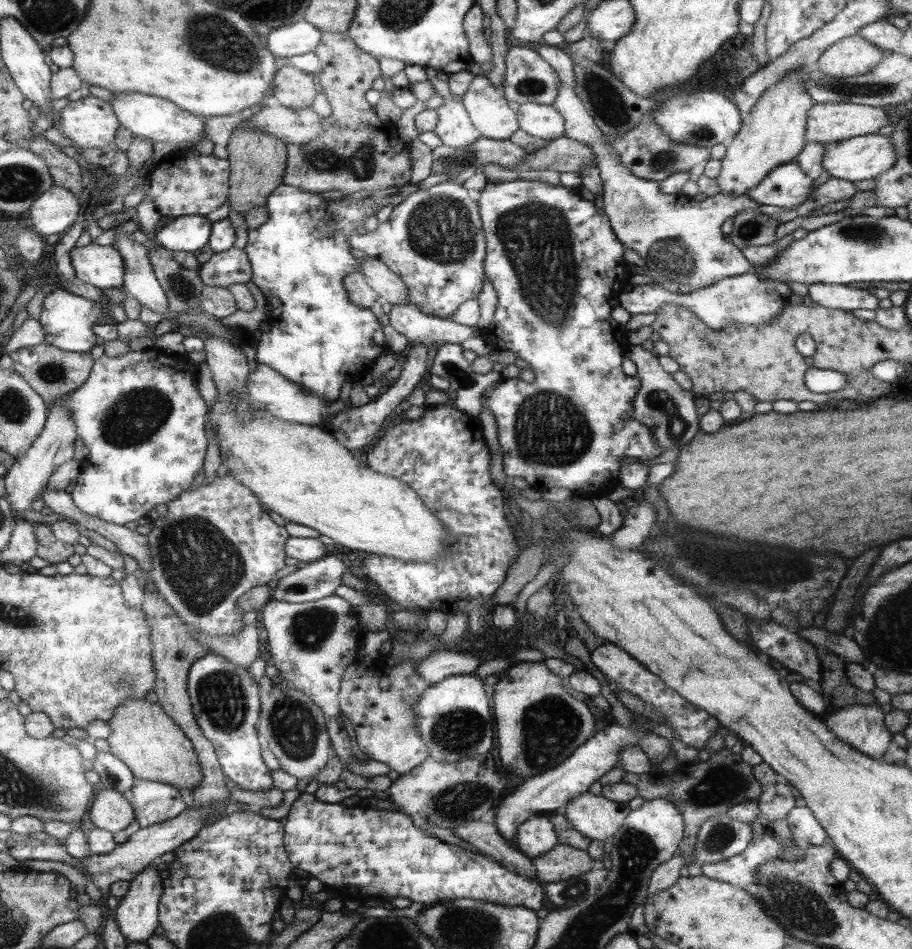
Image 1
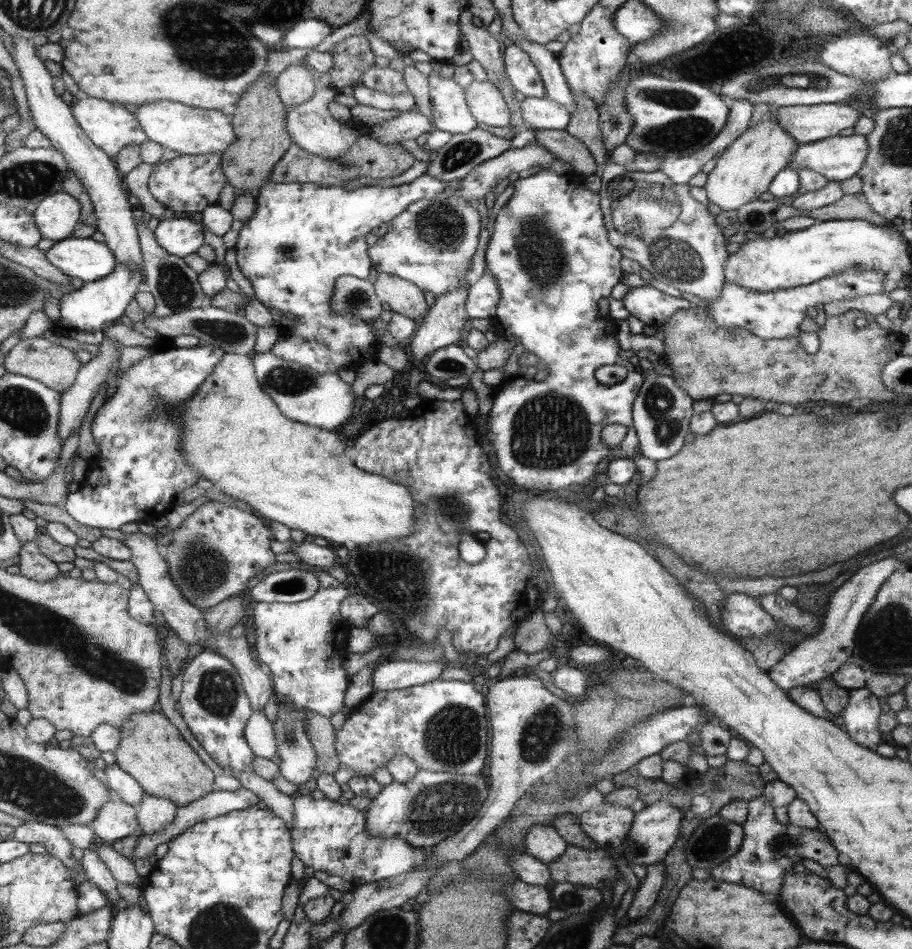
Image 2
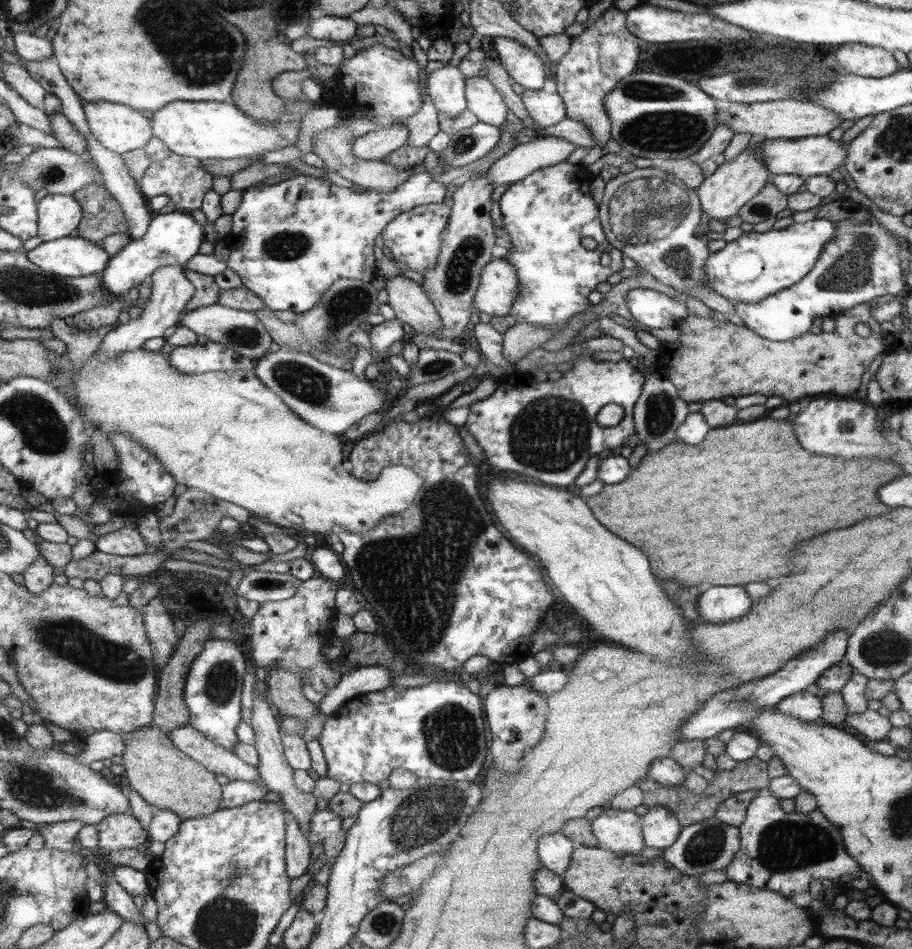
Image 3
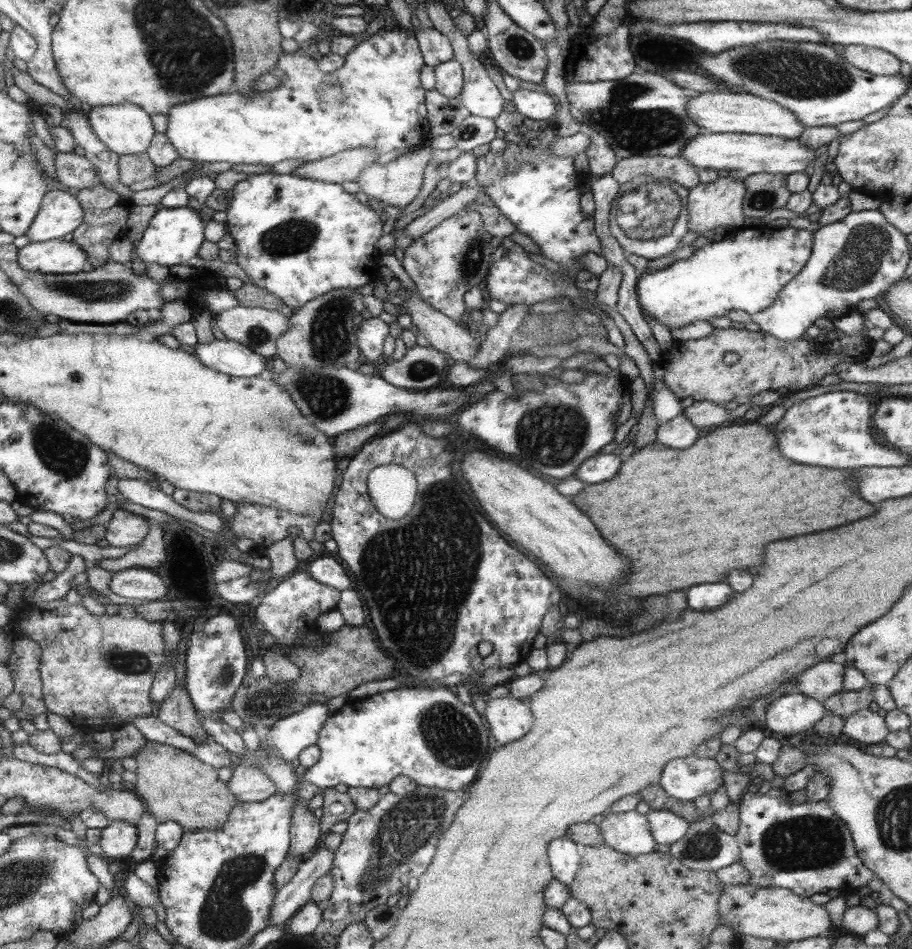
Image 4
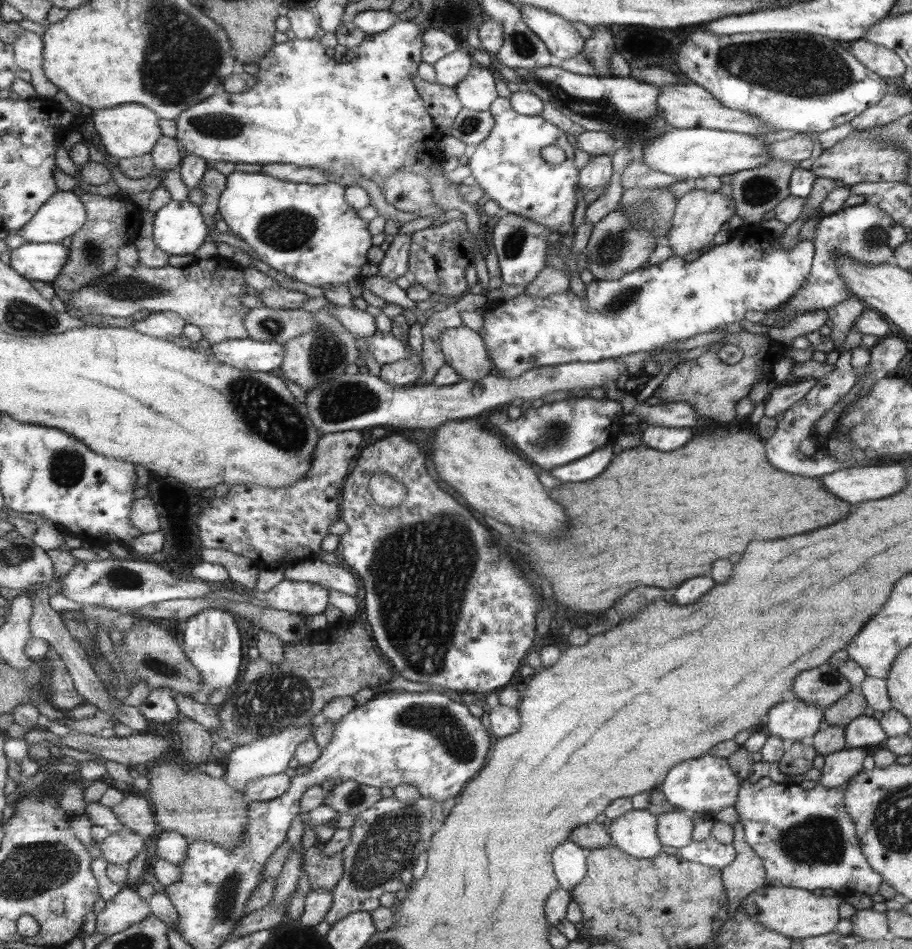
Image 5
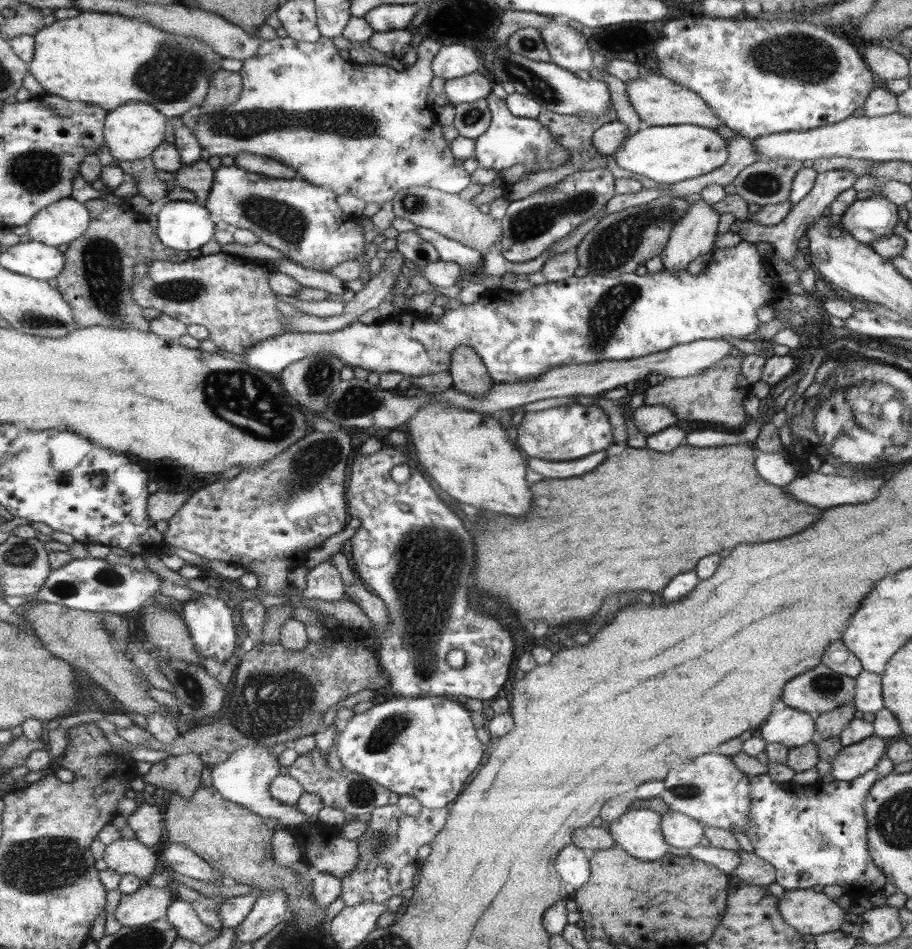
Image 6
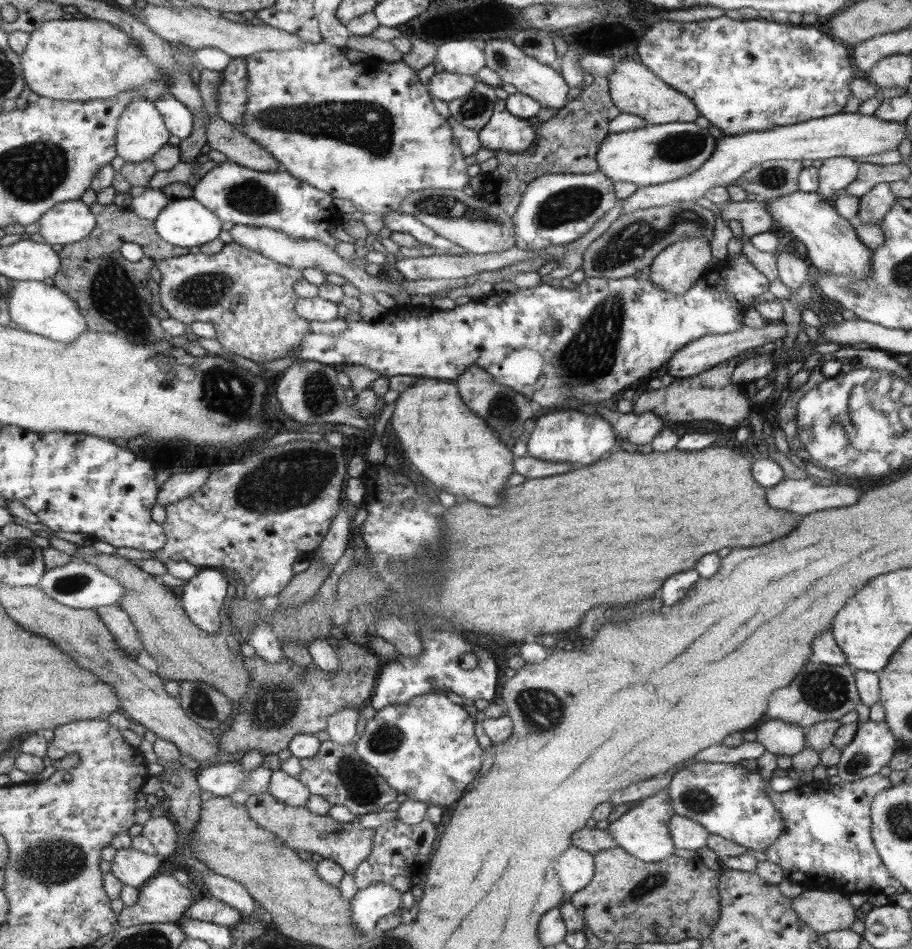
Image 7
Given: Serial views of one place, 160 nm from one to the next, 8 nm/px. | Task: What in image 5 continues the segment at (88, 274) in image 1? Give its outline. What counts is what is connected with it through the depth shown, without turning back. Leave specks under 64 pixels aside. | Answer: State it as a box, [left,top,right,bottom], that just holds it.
[7,242,70,284]

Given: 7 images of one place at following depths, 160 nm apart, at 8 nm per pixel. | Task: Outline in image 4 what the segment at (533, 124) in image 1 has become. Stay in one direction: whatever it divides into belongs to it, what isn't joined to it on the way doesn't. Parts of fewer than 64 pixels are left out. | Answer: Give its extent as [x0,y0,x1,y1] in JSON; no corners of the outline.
[512,88,556,121]

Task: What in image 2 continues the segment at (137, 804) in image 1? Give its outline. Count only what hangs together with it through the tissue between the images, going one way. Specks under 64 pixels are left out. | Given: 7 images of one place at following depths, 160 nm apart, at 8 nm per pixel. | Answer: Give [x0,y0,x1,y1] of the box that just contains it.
[137,795,178,834]

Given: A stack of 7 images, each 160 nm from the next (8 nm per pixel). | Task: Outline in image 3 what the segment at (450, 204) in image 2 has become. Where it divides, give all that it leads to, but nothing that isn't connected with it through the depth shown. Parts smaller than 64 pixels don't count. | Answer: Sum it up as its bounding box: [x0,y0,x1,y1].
[379,202,451,277]

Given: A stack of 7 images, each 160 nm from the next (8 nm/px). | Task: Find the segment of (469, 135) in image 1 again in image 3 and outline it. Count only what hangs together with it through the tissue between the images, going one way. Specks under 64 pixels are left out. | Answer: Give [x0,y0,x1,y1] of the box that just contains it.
[426,63,467,117]

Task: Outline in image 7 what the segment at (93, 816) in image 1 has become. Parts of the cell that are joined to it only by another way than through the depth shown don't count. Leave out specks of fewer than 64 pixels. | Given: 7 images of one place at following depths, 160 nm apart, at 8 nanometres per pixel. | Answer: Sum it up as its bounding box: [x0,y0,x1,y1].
[110,848,162,888]

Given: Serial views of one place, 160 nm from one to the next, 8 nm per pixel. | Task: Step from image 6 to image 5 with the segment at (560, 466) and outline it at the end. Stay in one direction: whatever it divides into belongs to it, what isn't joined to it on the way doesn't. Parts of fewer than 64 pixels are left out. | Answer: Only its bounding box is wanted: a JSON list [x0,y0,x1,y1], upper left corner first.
[546,446,614,482]

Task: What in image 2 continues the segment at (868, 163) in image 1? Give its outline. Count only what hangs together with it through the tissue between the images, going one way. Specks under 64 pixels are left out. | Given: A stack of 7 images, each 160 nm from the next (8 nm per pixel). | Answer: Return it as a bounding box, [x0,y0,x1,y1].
[789,135,868,181]

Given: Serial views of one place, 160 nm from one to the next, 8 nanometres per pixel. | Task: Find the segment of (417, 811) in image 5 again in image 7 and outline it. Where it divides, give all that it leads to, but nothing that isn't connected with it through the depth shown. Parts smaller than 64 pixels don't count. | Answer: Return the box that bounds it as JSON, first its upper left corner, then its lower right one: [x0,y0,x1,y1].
[353,817,436,894]

